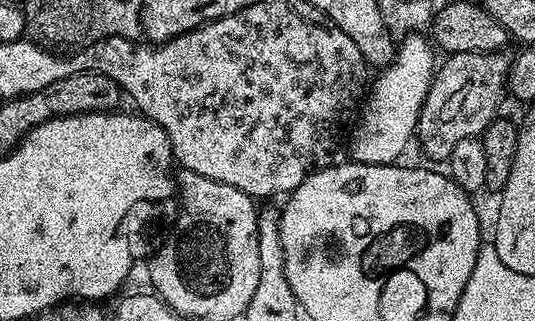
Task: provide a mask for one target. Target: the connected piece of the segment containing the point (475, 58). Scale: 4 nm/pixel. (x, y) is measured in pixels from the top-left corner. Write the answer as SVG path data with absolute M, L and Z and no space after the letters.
M508 51L499 52L454 52L446 55L440 61L439 67L433 74L430 90L422 106L421 116L418 118L415 140L421 143L421 148L433 159L433 162L448 161L451 150L455 150L458 142L463 138L480 137L481 133L492 120L498 119L497 107L501 104L509 82L509 68L511 56Z

